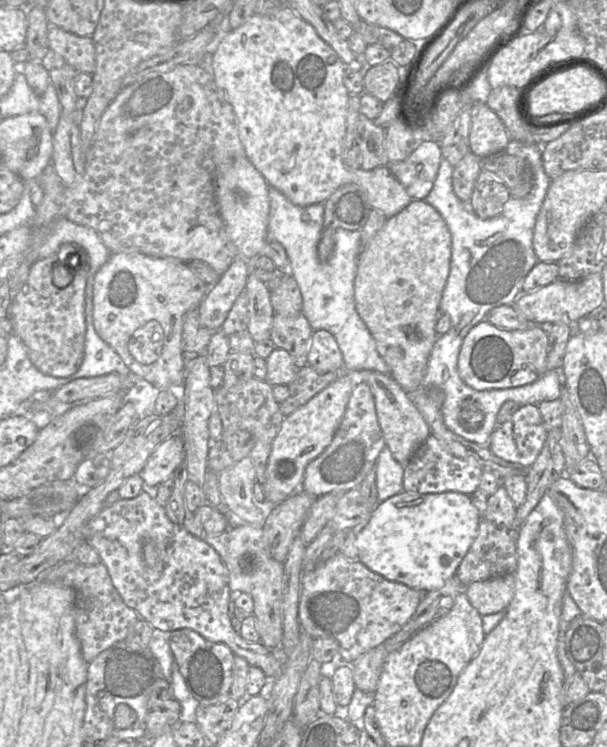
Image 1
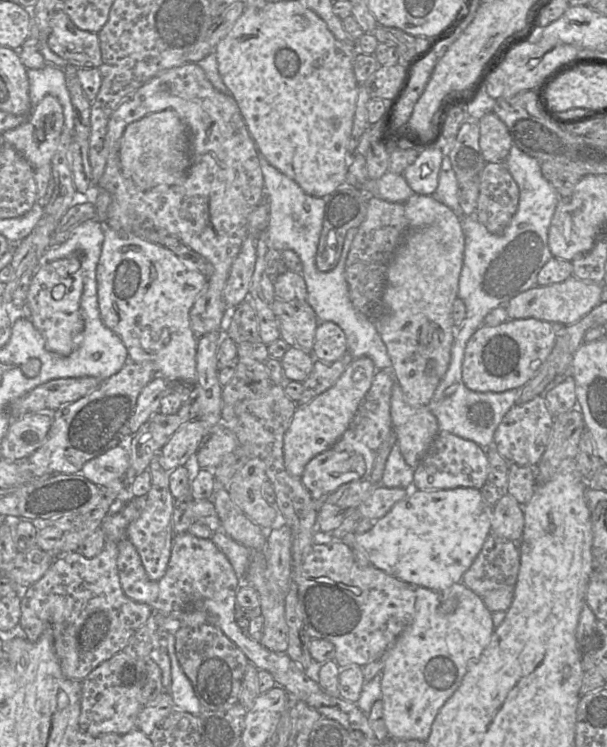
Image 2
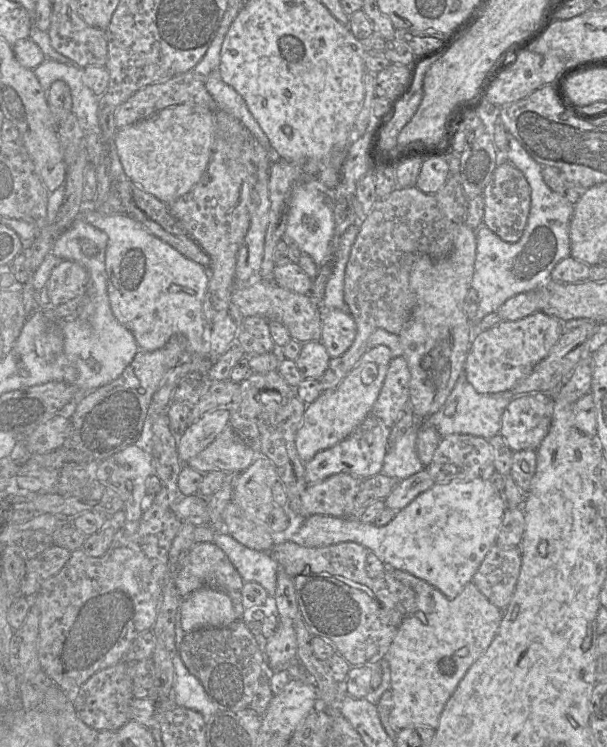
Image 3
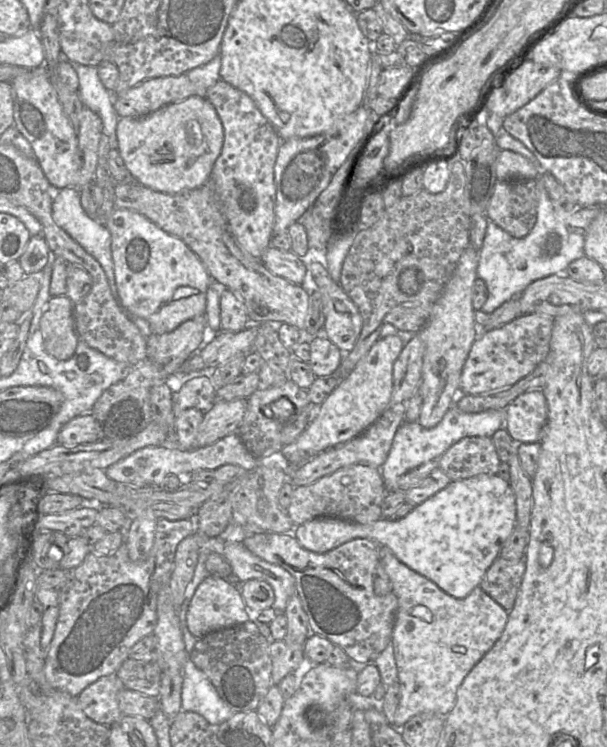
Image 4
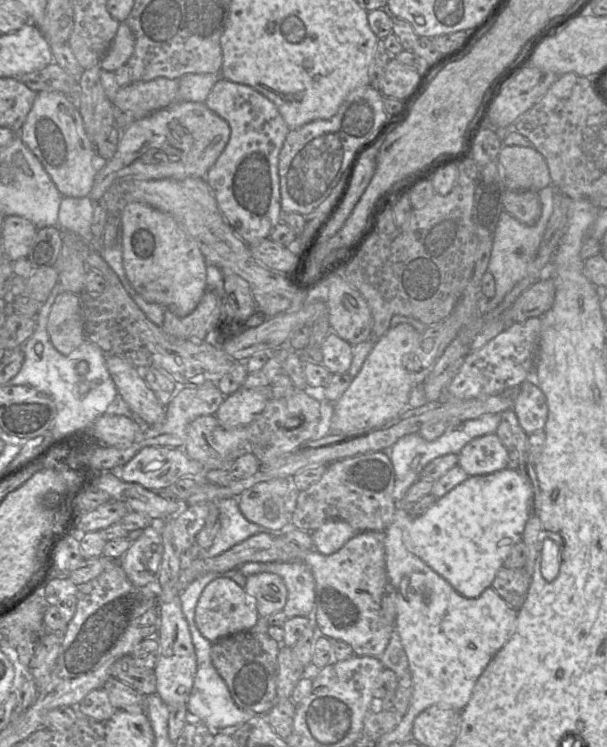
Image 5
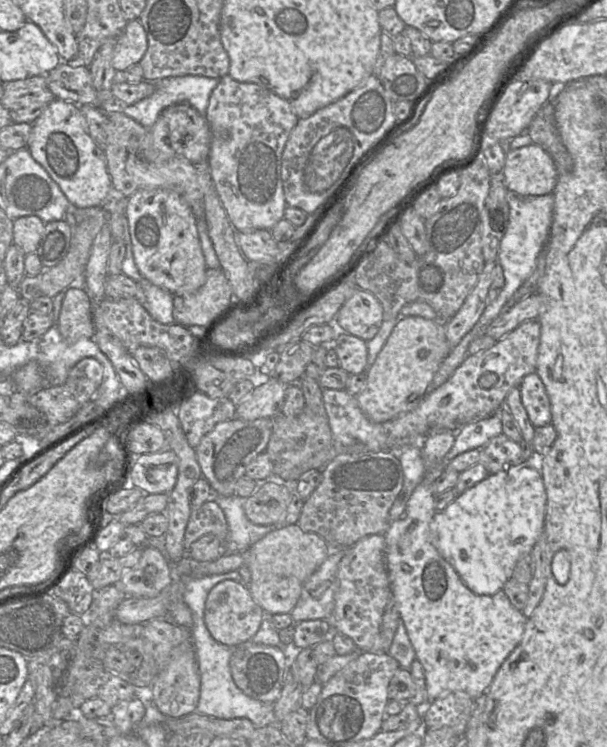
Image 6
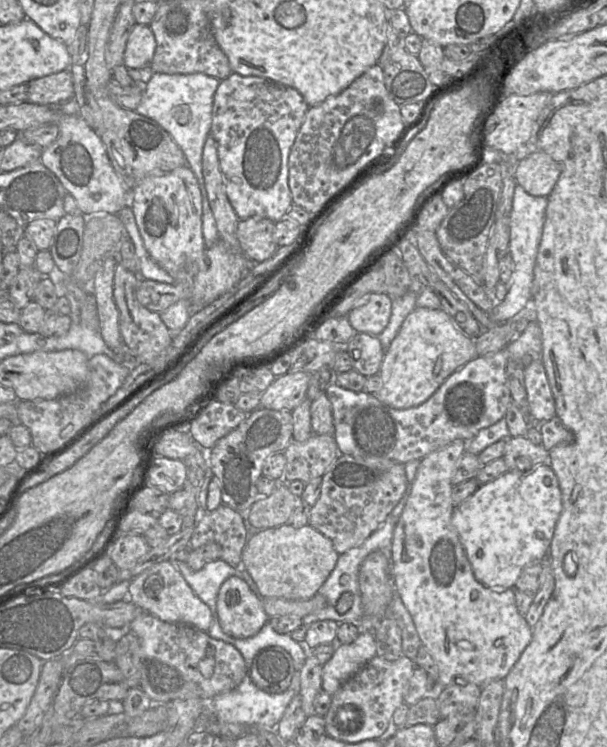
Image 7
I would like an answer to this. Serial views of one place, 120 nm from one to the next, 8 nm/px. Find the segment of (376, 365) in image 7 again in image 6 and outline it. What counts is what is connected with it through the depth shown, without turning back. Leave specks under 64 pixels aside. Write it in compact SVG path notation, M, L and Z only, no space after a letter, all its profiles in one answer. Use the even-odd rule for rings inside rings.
M340 332L334 343L330 344L335 350L339 368L348 374L360 374L367 367L367 342L359 337Z

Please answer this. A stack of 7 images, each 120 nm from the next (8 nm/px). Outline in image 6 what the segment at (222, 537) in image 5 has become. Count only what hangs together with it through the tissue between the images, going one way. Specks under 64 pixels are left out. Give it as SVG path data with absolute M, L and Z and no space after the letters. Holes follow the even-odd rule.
M213 490L212 500L222 509L228 524L226 553L245 552L268 533L288 526L284 520L267 526L252 523L245 515L244 499L238 496L225 497Z

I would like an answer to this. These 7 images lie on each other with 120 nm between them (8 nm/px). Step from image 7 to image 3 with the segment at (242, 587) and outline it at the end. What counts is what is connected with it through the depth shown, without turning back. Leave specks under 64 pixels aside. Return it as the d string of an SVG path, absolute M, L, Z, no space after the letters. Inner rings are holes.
M202 587L183 598L179 605L181 627L187 632L226 626L237 620L230 597L221 590Z

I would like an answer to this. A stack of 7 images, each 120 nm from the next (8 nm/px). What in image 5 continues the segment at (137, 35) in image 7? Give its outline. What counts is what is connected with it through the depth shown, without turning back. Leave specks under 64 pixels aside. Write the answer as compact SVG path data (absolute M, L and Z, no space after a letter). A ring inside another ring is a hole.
M122 22L113 38L108 50L100 59L99 65L104 71L114 72L126 65L135 46L134 35L129 26Z

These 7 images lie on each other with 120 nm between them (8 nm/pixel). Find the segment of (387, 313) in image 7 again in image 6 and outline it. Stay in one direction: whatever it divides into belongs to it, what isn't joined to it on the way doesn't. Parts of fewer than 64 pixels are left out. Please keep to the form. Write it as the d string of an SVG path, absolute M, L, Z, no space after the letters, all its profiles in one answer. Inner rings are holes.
M356 290L340 308L334 324L340 332L346 332L361 338L365 342L373 339L383 323L383 307L379 300L370 292Z

